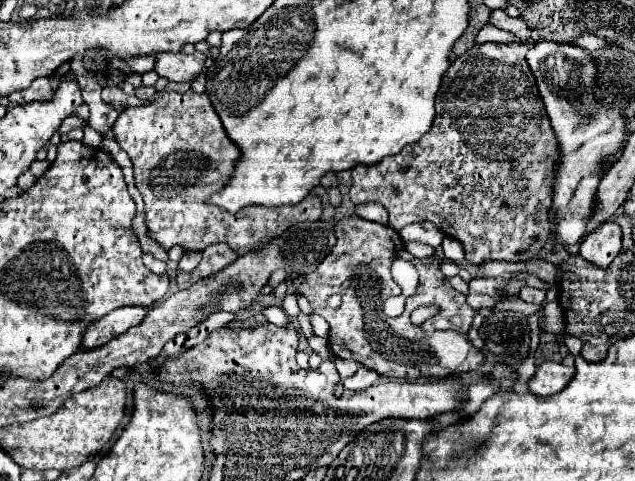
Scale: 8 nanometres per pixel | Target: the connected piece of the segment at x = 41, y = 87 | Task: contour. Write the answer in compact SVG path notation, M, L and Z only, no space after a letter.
M41 77L41 79L37 79L29 89L25 89L25 91L21 91L23 93L23 97L25 97L25 101L43 101L43 99L51 99L51 95L53 95L53 77Z

